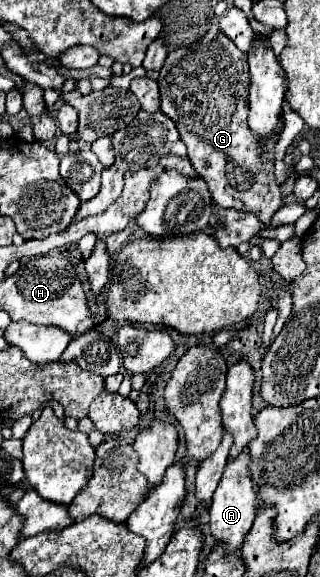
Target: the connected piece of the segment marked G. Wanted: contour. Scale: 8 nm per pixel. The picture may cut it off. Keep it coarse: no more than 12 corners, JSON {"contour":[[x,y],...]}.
{"contour":[[216,25],[160,69],[162,113],[212,201],[270,221],[274,145]]}

